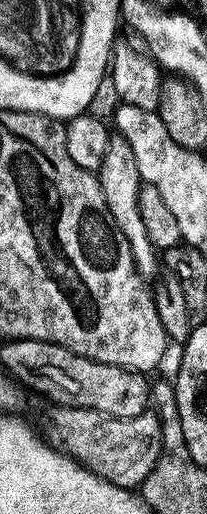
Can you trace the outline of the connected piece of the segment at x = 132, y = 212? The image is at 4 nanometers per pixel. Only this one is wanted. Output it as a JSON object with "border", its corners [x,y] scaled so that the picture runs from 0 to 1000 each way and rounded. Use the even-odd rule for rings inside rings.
{"border":[[[560,257],[531,259],[527,278],[512,294],[498,296],[488,327],[464,333],[464,342],[488,358],[498,389],[633,482],[643,512],[662,516],[662,531],[705,545],[734,543],[768,525],[768,494],[739,469],[710,459],[710,447],[691,444],[691,428],[671,428],[662,389],[691,356],[671,327],[652,319],[652,296],[633,296],[633,280],[614,280],[594,263]]]}

